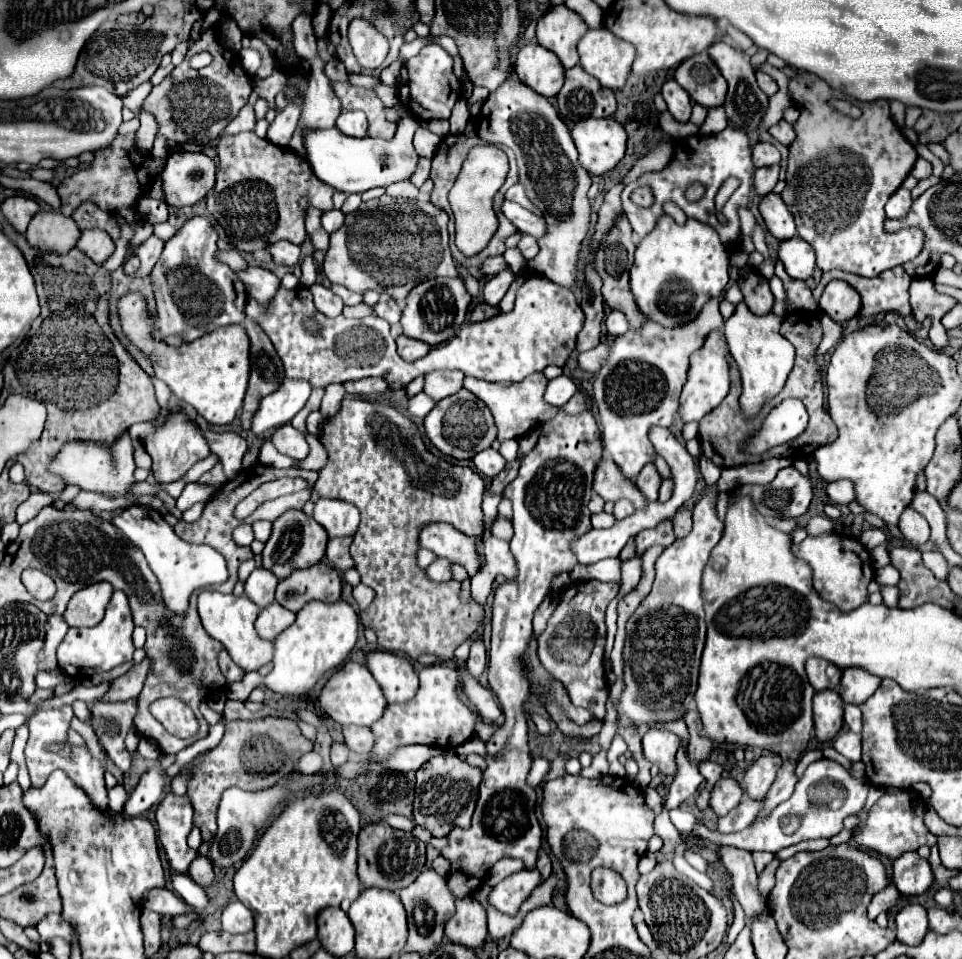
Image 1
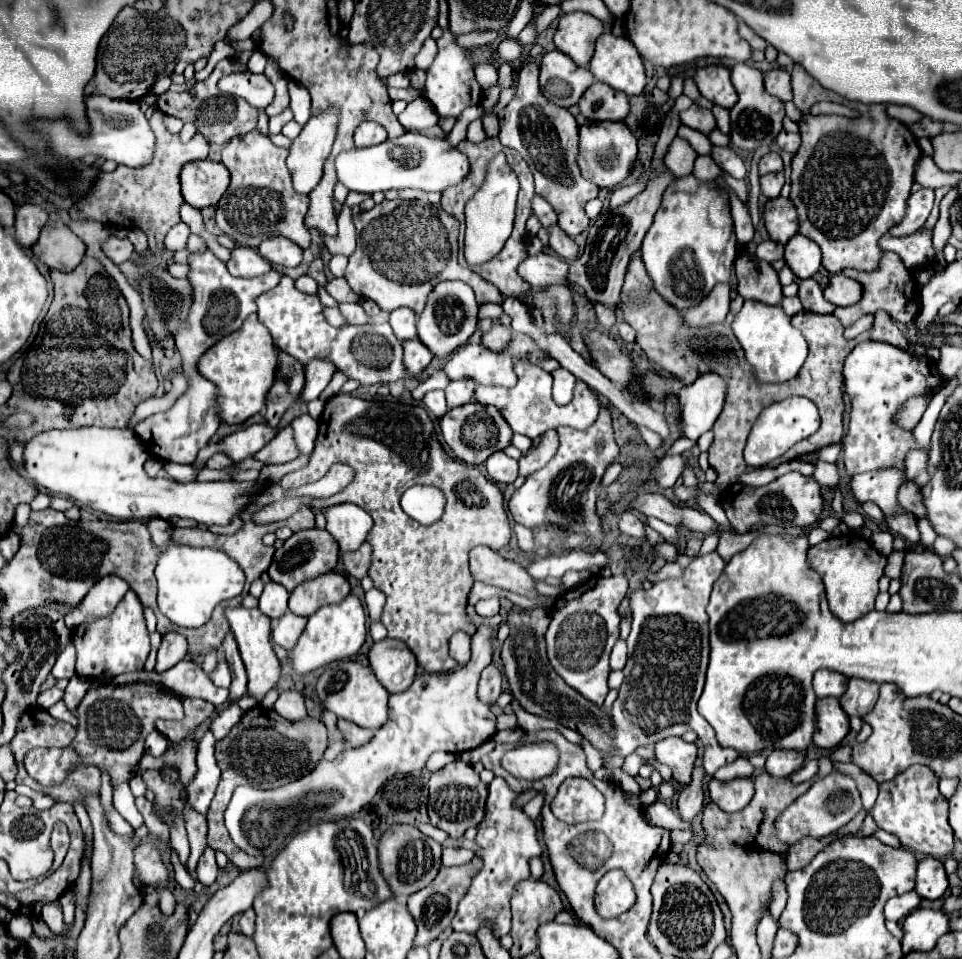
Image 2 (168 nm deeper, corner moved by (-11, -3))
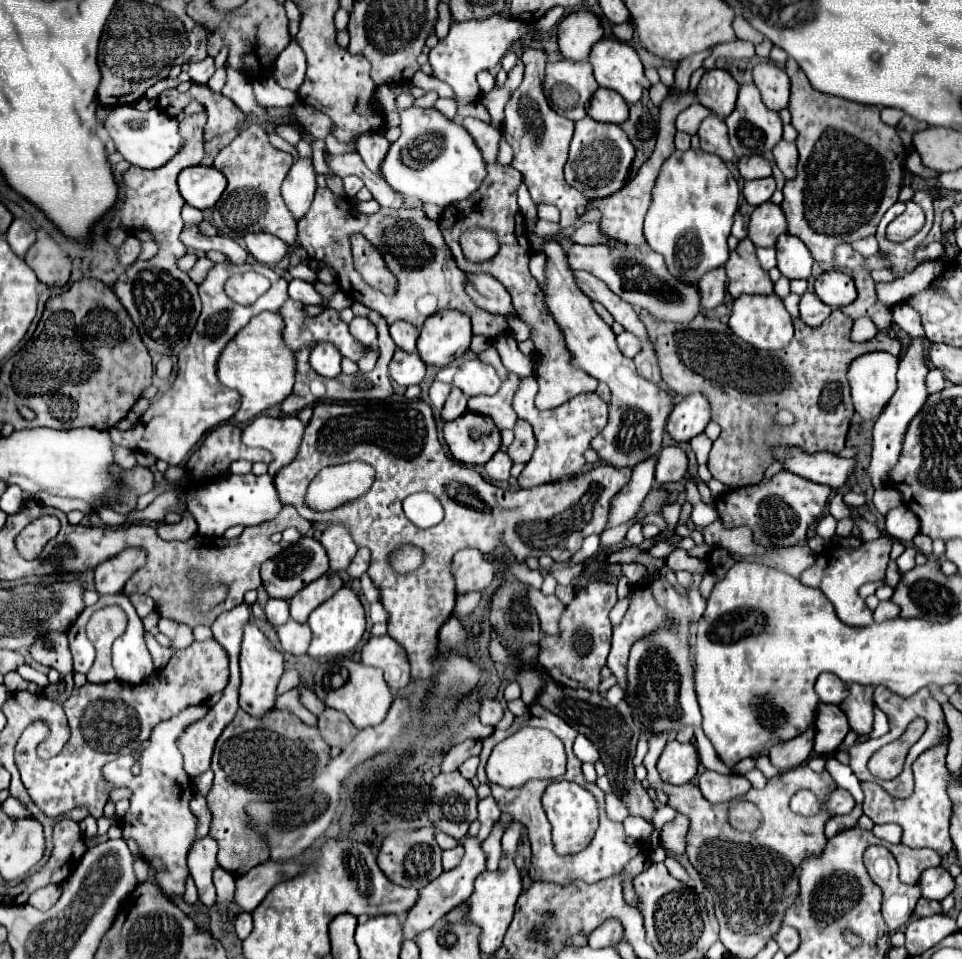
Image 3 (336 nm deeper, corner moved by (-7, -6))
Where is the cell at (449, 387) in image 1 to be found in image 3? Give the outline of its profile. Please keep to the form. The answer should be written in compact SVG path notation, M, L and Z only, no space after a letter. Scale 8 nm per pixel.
M453 387L445 405L443 405L443 411L441 411L441 417L443 421L449 421L449 419L457 419L459 415L463 415L467 411L467 397L463 395L461 389Z

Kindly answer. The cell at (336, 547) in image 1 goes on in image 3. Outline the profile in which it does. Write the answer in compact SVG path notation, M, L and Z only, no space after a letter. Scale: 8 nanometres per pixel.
M359 549L357 551L357 555L355 555L355 559L351 561L351 565L347 567L347 573L353 577L353 579L359 579L365 571L367 571L367 567L369 567L369 561L371 561L371 551L369 549Z

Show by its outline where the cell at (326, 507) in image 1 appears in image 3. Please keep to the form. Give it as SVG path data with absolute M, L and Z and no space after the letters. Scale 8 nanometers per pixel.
M331 523L323 531L321 545L325 547L325 551L329 555L331 569L335 569L335 571L347 569L353 555L357 553L357 545L355 545L355 541L351 537L351 531L341 523Z

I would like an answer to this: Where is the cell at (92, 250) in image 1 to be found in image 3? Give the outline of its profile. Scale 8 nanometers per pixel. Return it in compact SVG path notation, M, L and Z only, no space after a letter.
M127 237L125 243L117 249L117 259L121 265L131 265L137 261L137 255L139 255L139 249L141 249L141 241L137 237Z

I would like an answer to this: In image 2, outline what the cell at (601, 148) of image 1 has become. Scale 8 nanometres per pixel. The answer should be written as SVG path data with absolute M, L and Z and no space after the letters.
M587 122L579 126L577 164L585 180L591 180L599 188L615 188L629 176L635 158L637 158L637 138L623 122Z

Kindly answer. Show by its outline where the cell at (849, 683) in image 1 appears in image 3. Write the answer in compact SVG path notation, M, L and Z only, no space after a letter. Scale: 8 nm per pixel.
M849 685L847 699L839 709L849 719L849 727L857 735L867 735L873 727L873 687L871 685Z

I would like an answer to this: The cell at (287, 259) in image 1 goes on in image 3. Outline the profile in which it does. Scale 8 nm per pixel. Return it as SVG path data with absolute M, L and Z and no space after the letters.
M251 233L245 235L247 251L265 265L275 265L289 255L289 245L269 233Z

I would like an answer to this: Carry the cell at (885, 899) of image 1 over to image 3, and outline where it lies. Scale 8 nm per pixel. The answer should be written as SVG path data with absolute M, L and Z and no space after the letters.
M871 845L865 851L865 867L869 877L883 891L883 919L891 931L899 931L909 917L921 897L921 889L917 885L905 885L897 877L897 861L891 851L883 845Z

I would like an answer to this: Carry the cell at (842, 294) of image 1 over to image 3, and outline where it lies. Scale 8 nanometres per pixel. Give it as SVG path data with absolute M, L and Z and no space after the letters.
M825 271L823 275L817 277L815 281L815 293L823 303L829 307L847 307L857 299L857 289L853 279L847 273L841 271Z

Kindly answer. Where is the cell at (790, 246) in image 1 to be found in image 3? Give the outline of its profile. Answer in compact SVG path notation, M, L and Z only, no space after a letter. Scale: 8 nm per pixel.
M789 233L777 239L777 269L787 279L807 279L811 275L813 257L805 243Z

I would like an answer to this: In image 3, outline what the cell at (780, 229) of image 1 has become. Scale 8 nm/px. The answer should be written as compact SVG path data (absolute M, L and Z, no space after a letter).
M771 201L761 203L751 215L747 231L755 247L775 247L777 237L787 233L787 219L781 205Z

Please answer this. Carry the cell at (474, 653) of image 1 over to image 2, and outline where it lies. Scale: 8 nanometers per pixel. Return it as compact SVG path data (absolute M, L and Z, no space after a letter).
M489 664L481 672L479 680L479 700L487 706L493 706L497 702L497 696L501 694L501 672L495 664Z

